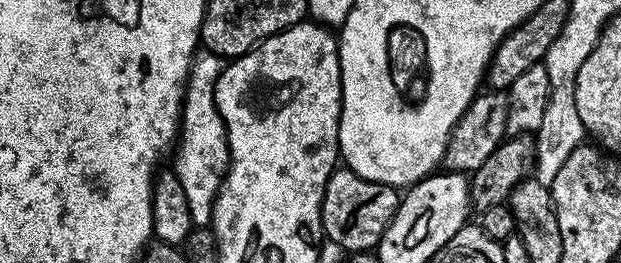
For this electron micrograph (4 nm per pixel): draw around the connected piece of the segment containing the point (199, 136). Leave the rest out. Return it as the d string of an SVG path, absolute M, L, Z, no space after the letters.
M204 50L198 51L193 57L193 65L189 68L189 78L185 82L185 98L181 102L181 126L179 129L179 143L176 145L175 151L172 153L173 161L171 161L171 167L173 173L179 178L179 183L182 184L183 190L187 193L187 202L191 206L191 218L193 219L194 225L205 226L212 221L213 218L213 203L215 198L219 194L221 189L221 183L225 181L225 173L229 170L229 139L225 136L225 123L223 118L219 114L219 110L215 106L215 86L217 80L221 77L221 69L223 67L222 57L216 56L214 52L206 52Z

